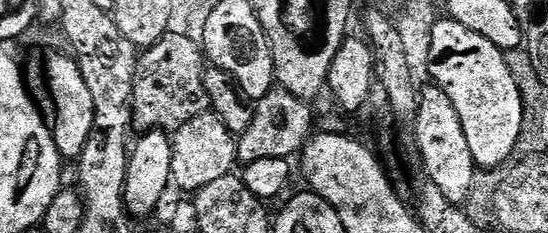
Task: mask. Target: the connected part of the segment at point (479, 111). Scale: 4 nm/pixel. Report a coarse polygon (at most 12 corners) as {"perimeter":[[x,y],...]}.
{"perimeter":[[449,17],[430,78],[475,168],[509,164],[528,111],[506,52]]}

